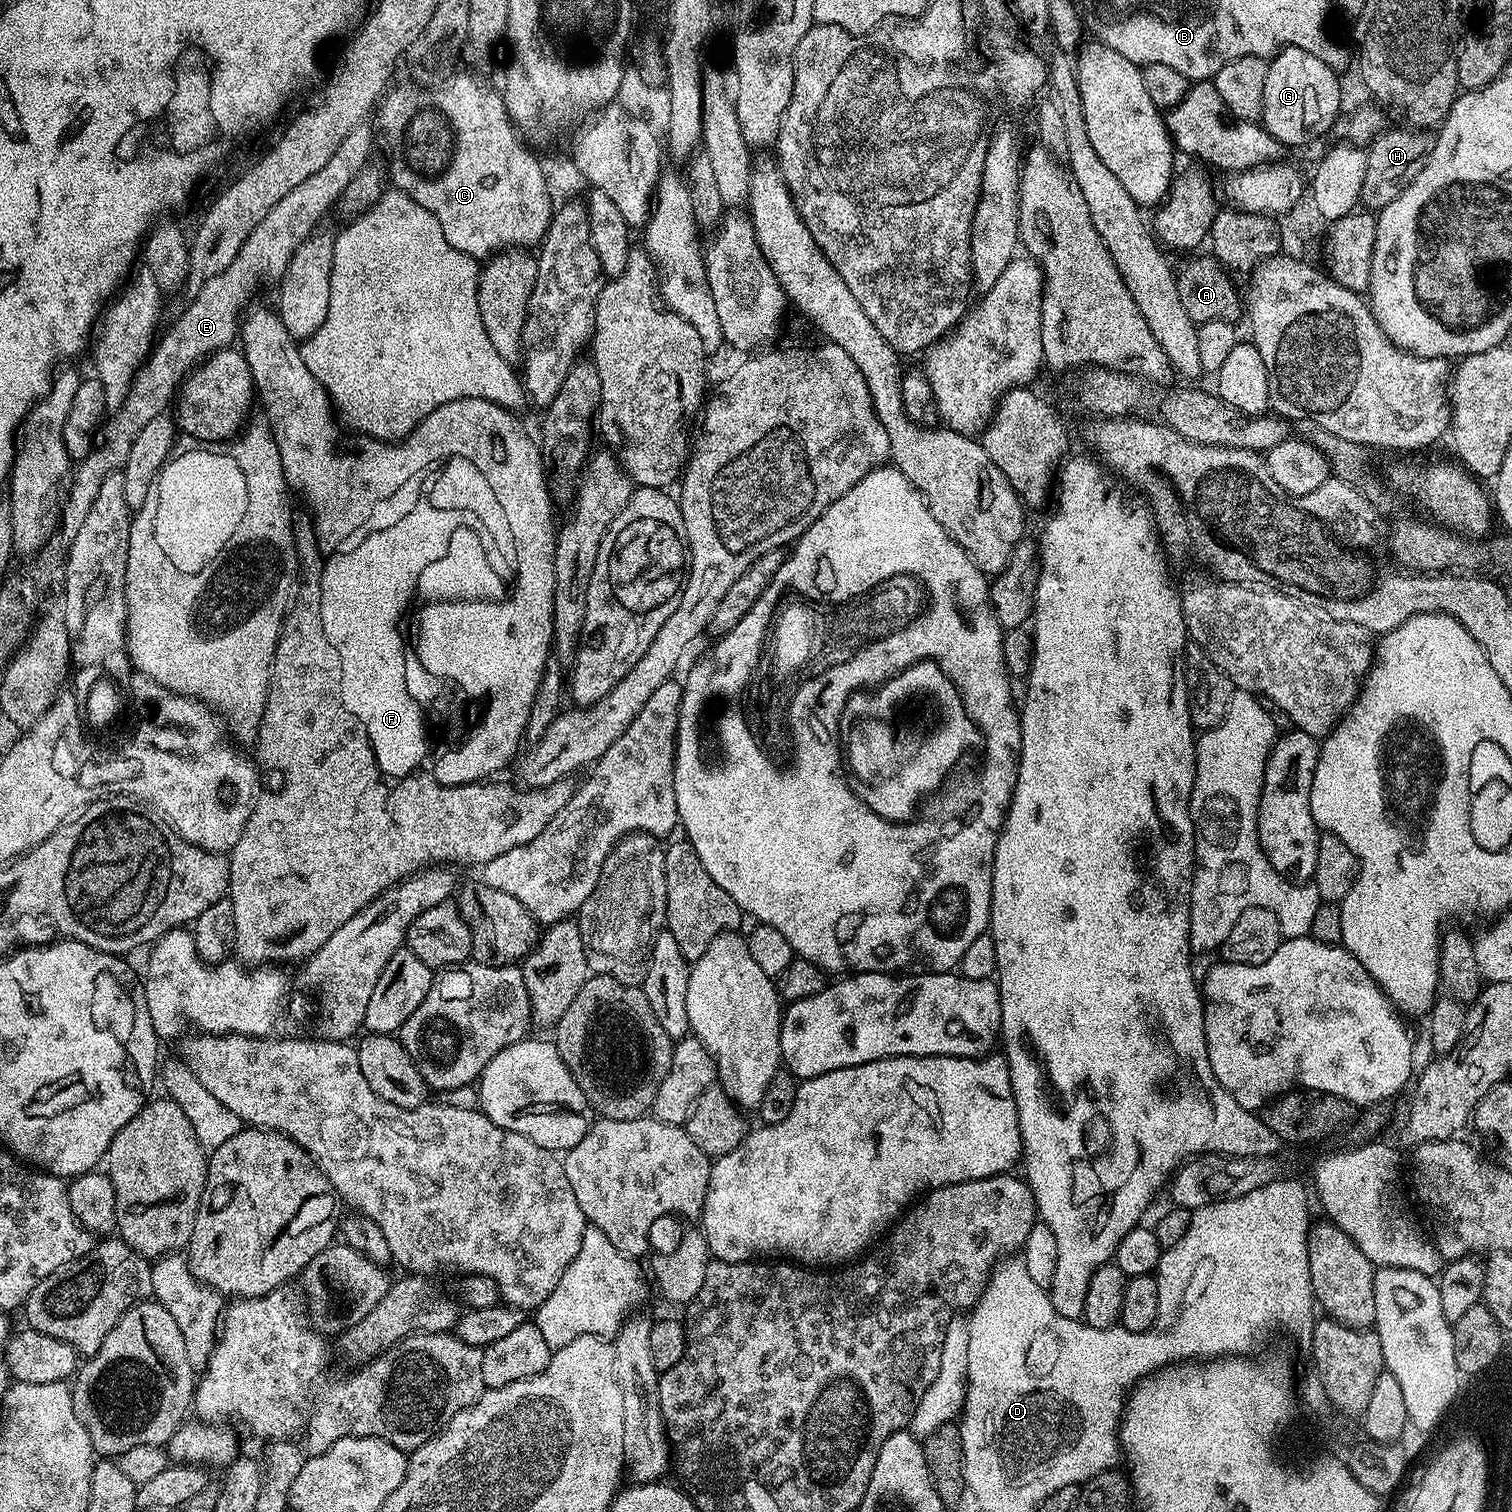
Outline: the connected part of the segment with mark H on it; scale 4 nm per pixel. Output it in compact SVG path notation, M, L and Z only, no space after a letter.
M1408 126L1401 127L1389 127L1367 145L1366 178L1362 178L1360 195L1360 204L1365 209L1379 210L1394 202L1394 198L1398 198L1398 194L1402 194L1407 184L1422 170L1429 154L1432 153L1434 140L1427 131L1413 130Z

